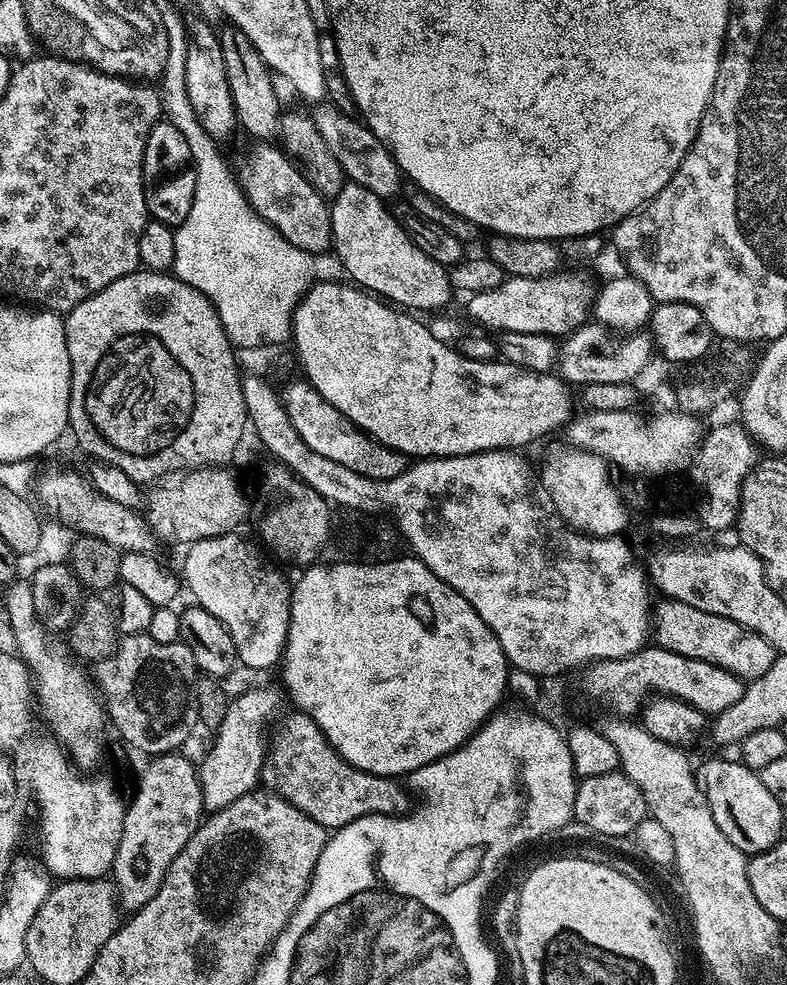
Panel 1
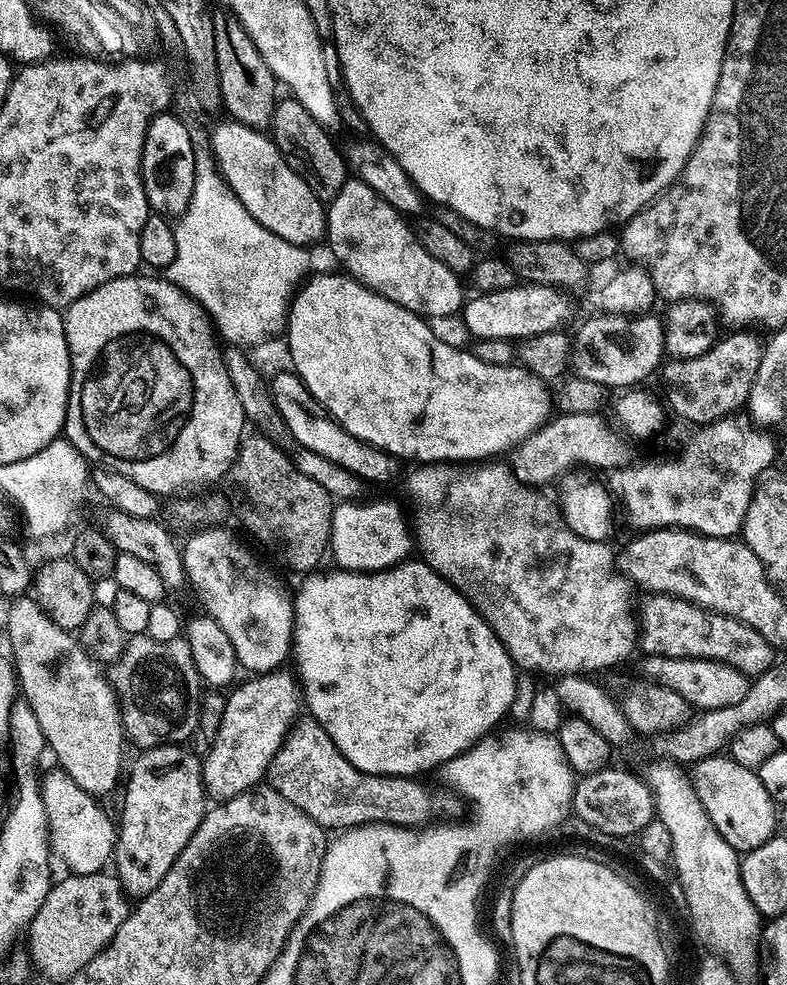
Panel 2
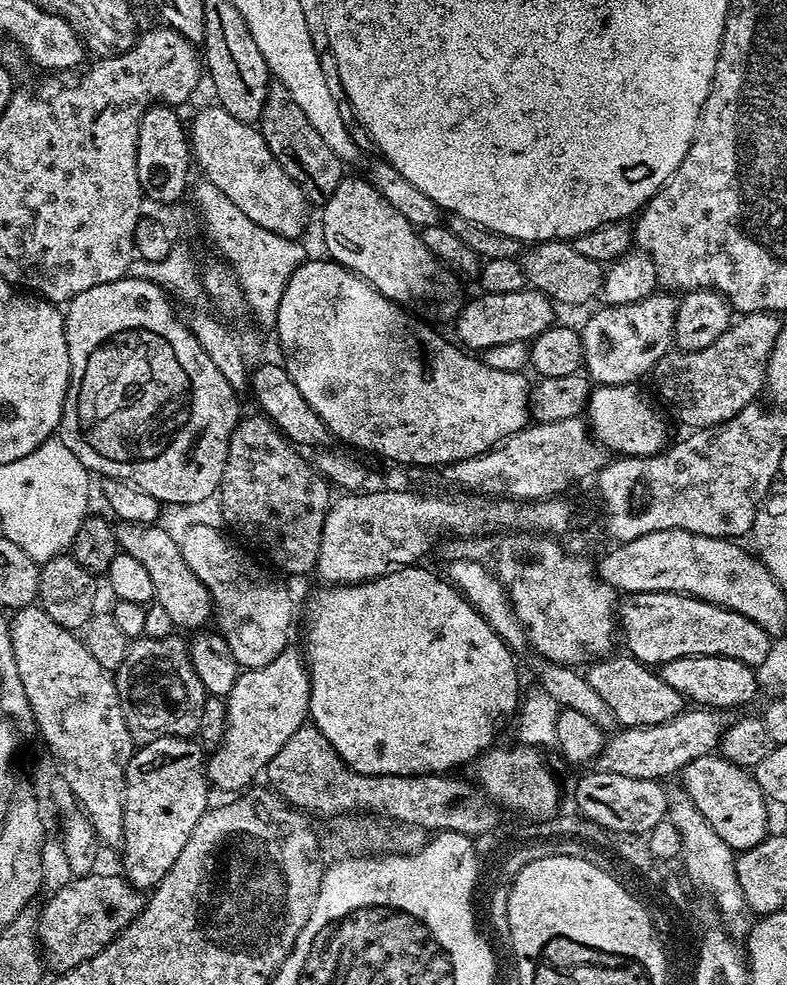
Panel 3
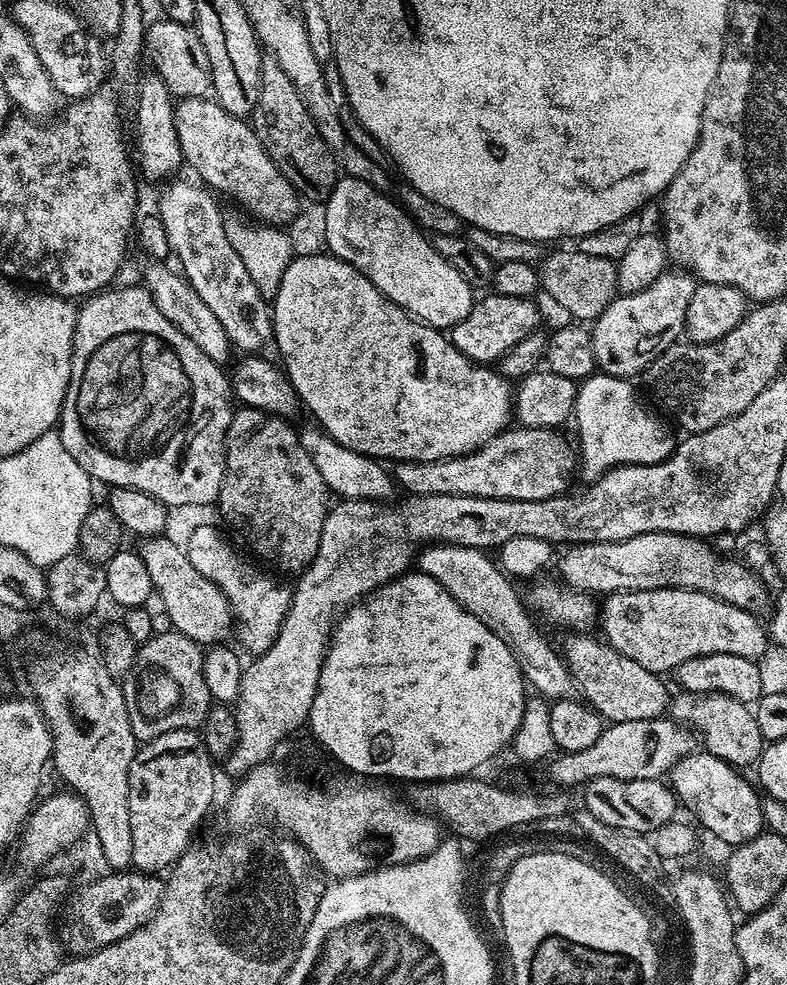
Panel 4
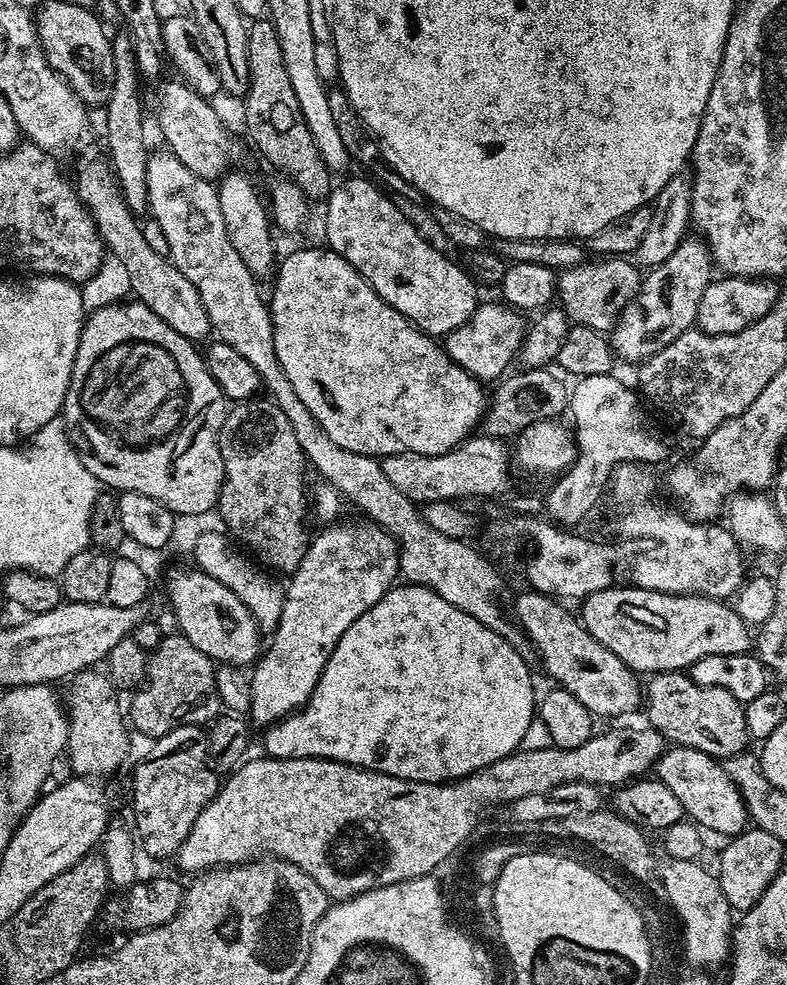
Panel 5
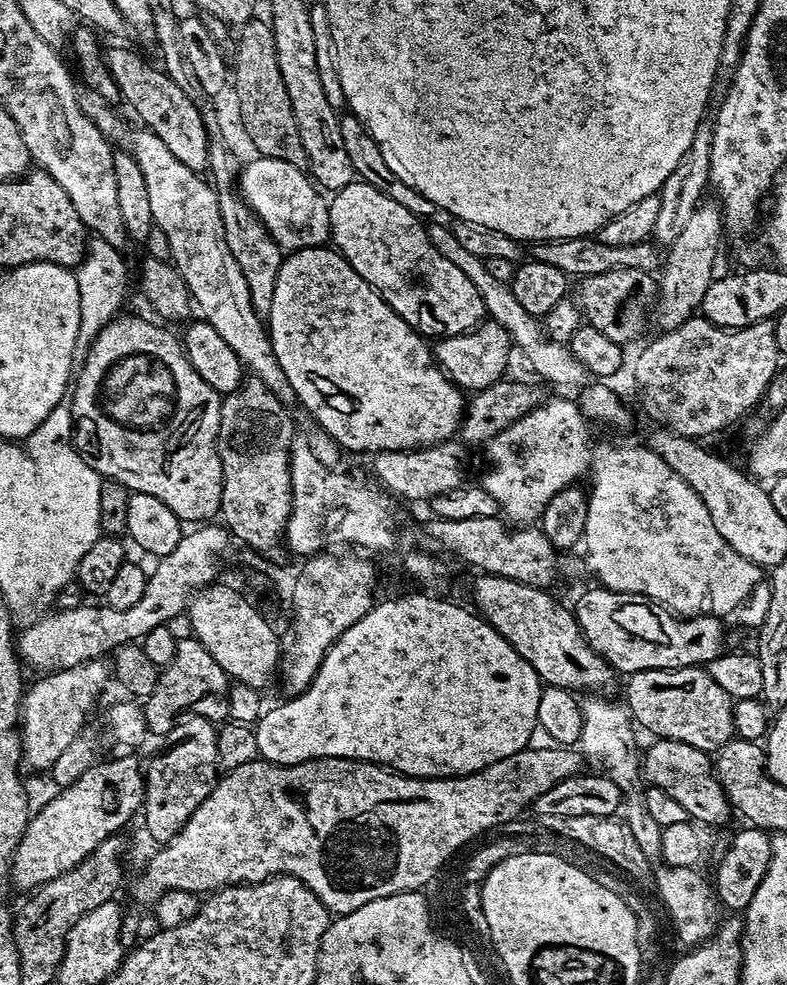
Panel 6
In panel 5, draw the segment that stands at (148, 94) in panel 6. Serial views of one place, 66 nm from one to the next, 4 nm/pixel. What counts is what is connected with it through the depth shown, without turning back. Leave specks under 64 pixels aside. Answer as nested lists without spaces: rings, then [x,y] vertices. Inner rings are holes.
[[[166,80],[156,92],[156,124],[168,143],[165,144],[167,151],[173,152],[178,162],[182,162],[186,170],[198,174],[198,178],[219,181],[230,168],[228,163],[232,160],[233,137],[220,123],[211,103],[200,96],[194,87],[180,80],[180,84],[176,80]]]

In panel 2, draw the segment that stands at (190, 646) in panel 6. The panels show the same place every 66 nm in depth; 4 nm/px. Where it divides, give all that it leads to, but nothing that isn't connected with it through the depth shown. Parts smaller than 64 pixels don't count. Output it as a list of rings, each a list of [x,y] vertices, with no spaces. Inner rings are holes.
[[[141,634],[127,637],[122,654],[107,669],[108,683],[115,692],[119,704],[119,722],[123,735],[137,744],[137,749],[158,748],[161,744],[183,745],[184,739],[200,727],[200,697],[202,681],[194,666],[194,658],[190,654],[190,646],[182,638],[170,642],[156,642]]]

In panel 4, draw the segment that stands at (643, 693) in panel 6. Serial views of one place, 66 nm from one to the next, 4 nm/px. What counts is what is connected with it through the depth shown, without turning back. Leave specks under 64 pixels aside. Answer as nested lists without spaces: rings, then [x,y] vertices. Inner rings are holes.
[[[679,691],[669,701],[668,714],[675,722],[697,734],[705,751],[735,768],[753,767],[766,747],[755,711],[740,700],[720,692]]]

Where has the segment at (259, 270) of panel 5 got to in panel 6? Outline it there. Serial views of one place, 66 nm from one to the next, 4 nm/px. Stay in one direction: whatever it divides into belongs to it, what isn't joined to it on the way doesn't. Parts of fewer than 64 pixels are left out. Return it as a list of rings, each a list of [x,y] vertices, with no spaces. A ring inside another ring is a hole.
[[[208,144],[208,176],[210,183],[218,198],[219,213],[222,215],[222,230],[226,230],[226,246],[230,246],[230,254],[234,254],[234,262],[242,269],[242,275],[246,278],[246,287],[250,290],[250,302],[254,302],[254,310],[266,314],[274,302],[274,286],[278,282],[278,270],[282,266],[285,253],[274,242],[274,238],[266,230],[266,226],[256,215],[239,192],[239,179],[242,171],[242,161],[238,154],[224,148],[224,144]]]

